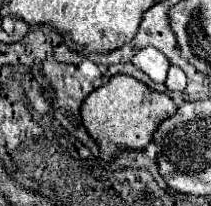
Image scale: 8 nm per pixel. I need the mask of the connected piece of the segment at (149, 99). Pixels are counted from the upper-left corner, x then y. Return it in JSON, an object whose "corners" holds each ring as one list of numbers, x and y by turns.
{"corners":[[125,74,109,78,109,82,99,86,95,92,91,92,91,96,85,98,81,108,83,124,87,132,99,142,105,160,111,160,113,152,119,148,145,148,149,142,153,142,153,134,159,124,171,118,175,112,177,106,167,94,155,92,143,82]]}

